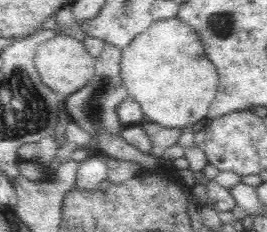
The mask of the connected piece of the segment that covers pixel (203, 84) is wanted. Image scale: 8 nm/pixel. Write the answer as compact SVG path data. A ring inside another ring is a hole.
M176 16L154 20L144 33L133 38L122 50L120 68L121 81L130 99L141 105L145 122L159 124L165 128L185 129L206 118L219 86L217 68L209 61L208 56L205 56L199 34L195 34L186 22L177 20Z

